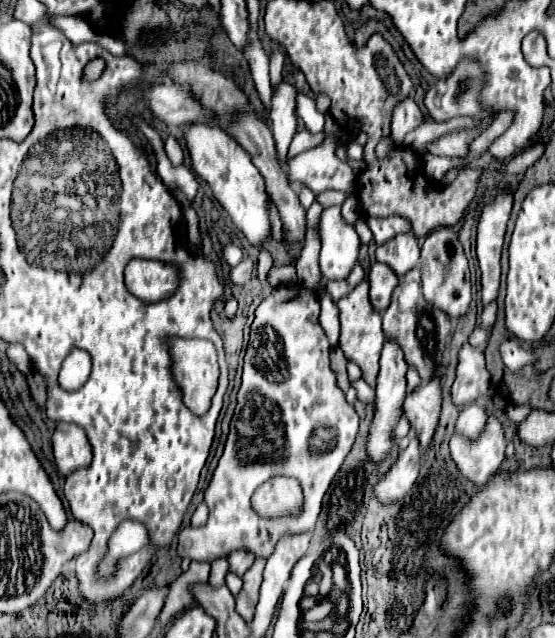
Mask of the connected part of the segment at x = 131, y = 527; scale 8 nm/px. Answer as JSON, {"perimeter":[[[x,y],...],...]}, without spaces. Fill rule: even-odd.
{"perimeter":[[[132,520],[122,522],[108,542],[108,554],[102,566],[114,566],[114,560],[126,558],[138,552],[140,548],[148,546],[148,542],[150,538],[148,538],[146,526],[142,526],[140,522],[132,522]]]}

